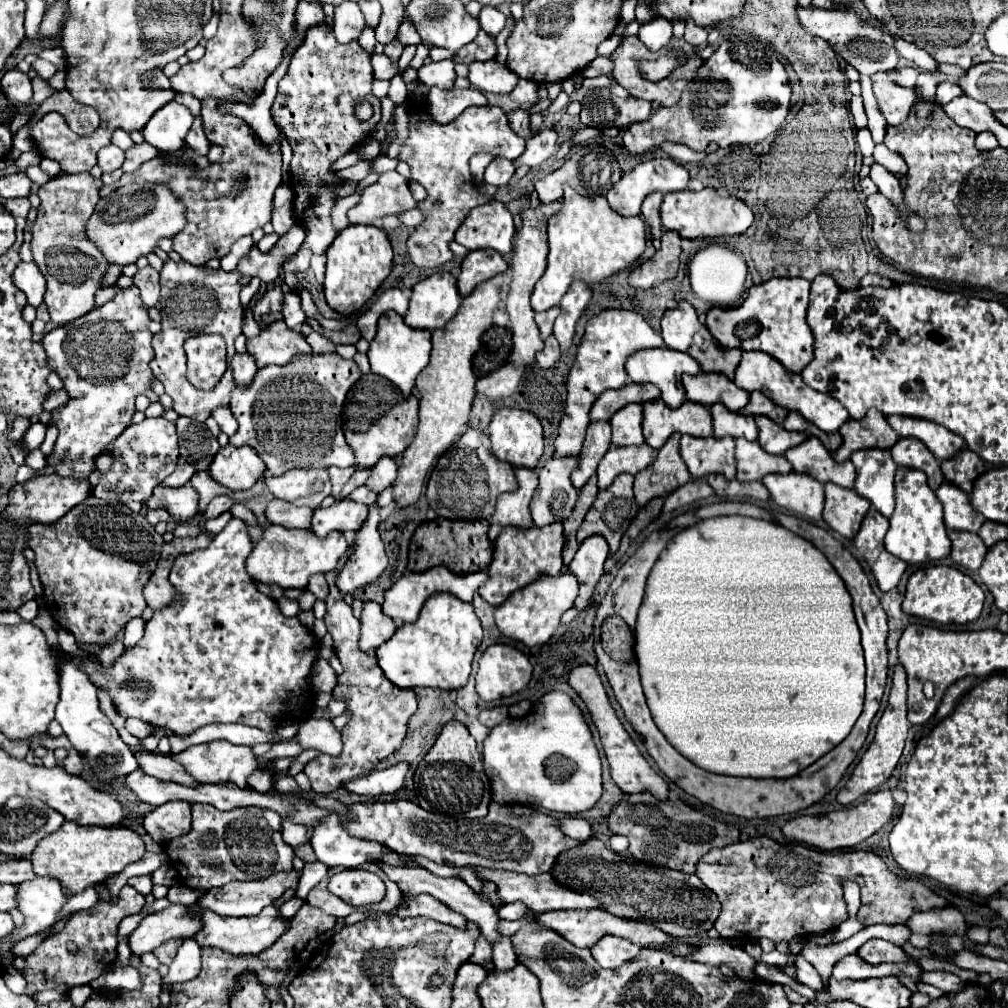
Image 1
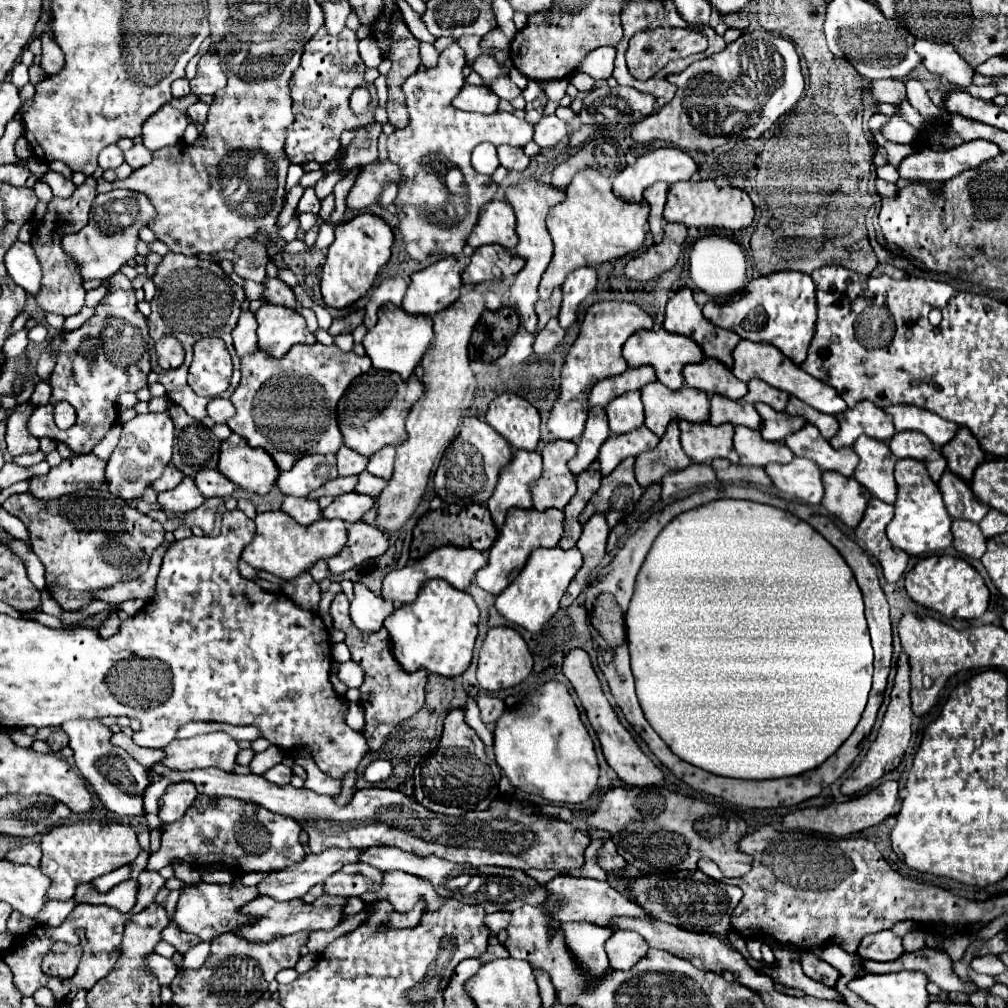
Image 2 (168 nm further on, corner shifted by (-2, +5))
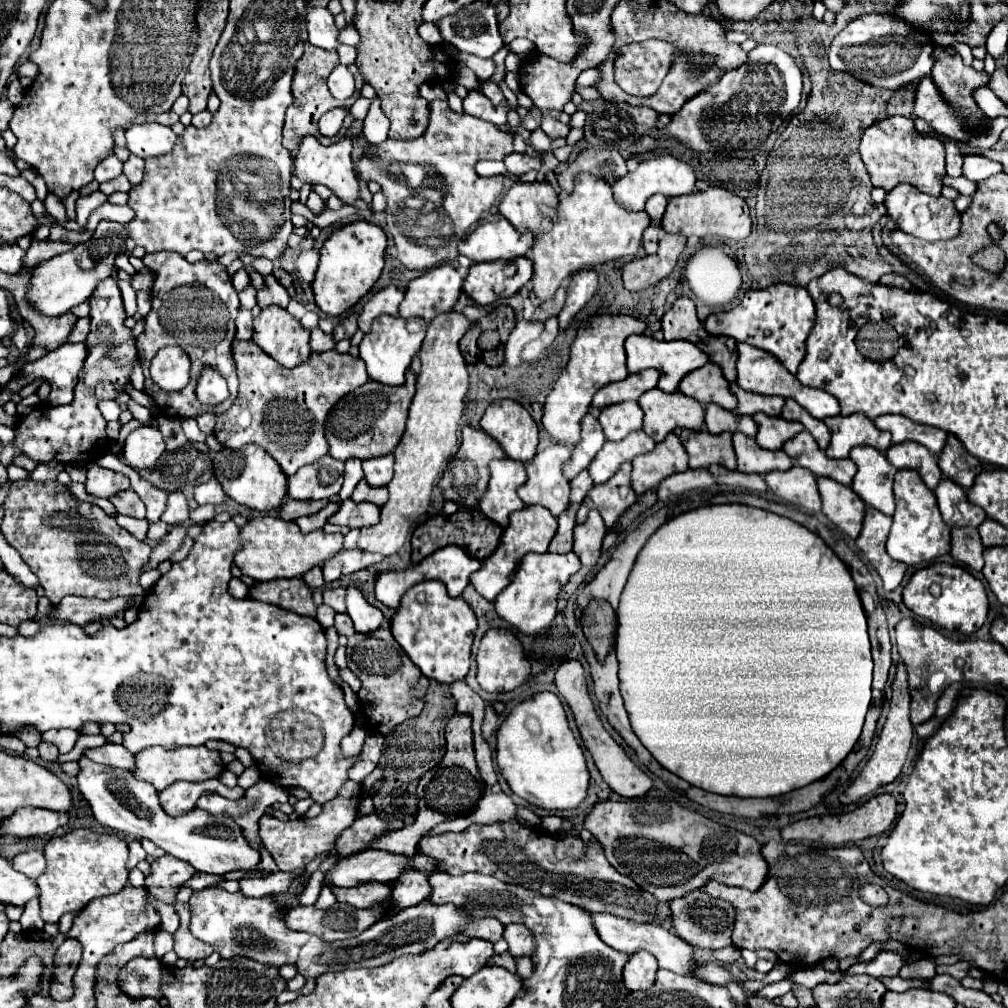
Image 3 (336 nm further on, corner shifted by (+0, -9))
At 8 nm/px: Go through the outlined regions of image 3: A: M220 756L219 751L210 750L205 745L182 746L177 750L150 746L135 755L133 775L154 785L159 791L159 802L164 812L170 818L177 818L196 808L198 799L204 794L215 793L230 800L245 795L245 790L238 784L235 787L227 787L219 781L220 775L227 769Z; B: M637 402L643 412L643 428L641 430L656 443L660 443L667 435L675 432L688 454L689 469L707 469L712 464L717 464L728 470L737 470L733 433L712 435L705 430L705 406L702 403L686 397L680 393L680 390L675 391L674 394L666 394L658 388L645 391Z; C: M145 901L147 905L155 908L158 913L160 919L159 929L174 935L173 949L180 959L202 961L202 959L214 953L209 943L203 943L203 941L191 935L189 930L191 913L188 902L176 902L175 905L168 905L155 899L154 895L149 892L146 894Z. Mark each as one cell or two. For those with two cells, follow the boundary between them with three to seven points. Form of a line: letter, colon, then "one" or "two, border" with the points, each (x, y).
A: two, border (218, 779), (209, 778), (196, 782), (176, 781), (159, 791)
B: two, border (704, 430), (678, 427), (674, 431)
C: two, border (174, 905), (178, 925), (173, 934)

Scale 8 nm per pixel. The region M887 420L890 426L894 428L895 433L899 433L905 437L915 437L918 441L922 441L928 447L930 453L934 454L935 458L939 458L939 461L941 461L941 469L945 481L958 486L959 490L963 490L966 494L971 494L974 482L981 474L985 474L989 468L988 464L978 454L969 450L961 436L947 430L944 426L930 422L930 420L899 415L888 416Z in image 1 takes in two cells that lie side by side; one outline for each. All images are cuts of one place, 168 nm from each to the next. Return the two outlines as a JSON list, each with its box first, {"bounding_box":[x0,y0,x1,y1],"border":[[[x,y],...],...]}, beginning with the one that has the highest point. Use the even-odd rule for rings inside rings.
[{"bounding_box":[887,415,968,461],"border":[[[899,415],[888,416],[887,420],[895,433],[922,441],[939,461],[952,458],[958,451],[968,448],[961,436],[930,420]]]},{"bounding_box":[941,449,989,494],"border":[[[962,449],[954,457],[941,461],[941,469],[946,482],[958,486],[966,494],[971,494],[974,482],[989,468],[974,451]]]}]

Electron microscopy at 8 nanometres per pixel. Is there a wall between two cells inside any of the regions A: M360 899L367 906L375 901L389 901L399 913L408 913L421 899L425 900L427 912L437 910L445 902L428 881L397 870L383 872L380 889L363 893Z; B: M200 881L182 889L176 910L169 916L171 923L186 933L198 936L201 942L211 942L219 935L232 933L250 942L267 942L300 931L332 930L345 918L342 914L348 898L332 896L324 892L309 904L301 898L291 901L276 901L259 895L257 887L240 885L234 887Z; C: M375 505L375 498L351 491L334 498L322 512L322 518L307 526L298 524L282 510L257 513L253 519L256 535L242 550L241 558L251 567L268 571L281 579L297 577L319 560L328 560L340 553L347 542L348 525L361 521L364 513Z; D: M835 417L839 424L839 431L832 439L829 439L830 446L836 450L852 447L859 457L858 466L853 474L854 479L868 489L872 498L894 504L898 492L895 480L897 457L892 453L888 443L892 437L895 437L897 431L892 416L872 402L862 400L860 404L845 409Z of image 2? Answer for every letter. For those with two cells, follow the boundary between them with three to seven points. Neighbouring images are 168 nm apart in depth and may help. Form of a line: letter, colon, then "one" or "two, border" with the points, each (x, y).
A: one
B: two, border (259, 895), (250, 900), (240, 910), (255, 919), (251, 923), (243, 924), (235, 933)
C: two, border (322, 517), (339, 518), (348, 524)
D: two, border (887, 443), (884, 440), (861, 435), (852, 446)

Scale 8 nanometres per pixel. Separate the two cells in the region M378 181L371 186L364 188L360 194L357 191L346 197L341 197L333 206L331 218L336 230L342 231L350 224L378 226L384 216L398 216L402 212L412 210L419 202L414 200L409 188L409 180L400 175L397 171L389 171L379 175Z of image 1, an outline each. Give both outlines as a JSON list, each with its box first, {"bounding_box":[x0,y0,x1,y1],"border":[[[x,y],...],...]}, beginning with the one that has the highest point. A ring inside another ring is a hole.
[{"bounding_box":[348,171,419,226],"border":[[[397,171],[379,176],[378,181],[364,188],[359,203],[348,210],[350,224],[378,226],[384,216],[398,216],[418,206],[419,202],[412,196],[408,179]]]},{"bounding_box":[331,191,361,231],"border":[[[357,191],[346,197],[339,198],[336,205],[333,206],[331,212],[332,222],[336,227],[336,230],[342,231],[350,225],[347,217],[348,210],[356,206],[356,203],[359,203],[359,200],[361,200],[361,194]]]}]

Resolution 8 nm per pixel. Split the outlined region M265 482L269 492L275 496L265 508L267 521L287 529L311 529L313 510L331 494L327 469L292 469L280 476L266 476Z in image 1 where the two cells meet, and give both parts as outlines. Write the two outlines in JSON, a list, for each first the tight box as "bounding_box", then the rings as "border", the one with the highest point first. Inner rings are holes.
[{"bounding_box":[266,469,331,511],"border":[[[292,469],[280,476],[266,476],[271,494],[294,506],[306,506],[312,511],[331,494],[327,469]]]},{"bounding_box":[265,498,313,529],"border":[[[273,498],[265,508],[265,515],[270,524],[287,529],[311,529],[313,511],[306,506],[294,506],[289,502]]]}]

